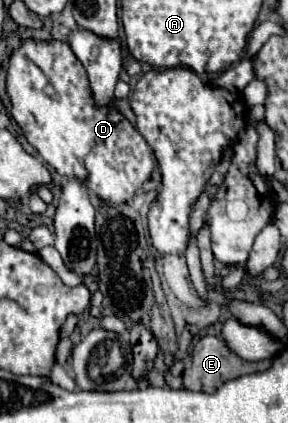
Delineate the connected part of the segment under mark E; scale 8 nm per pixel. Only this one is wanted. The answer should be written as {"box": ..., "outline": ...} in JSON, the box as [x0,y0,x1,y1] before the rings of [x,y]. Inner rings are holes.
{"box":[183,335,271,393],"outline":[[[205,335],[201,337],[195,347],[193,347],[193,353],[191,353],[191,367],[187,371],[183,371],[183,383],[185,383],[185,389],[189,391],[203,391],[203,393],[215,393],[225,381],[231,381],[231,379],[237,379],[241,375],[249,375],[249,373],[259,373],[259,371],[267,371],[271,365],[271,361],[245,361],[241,359],[239,355],[235,355],[227,343],[221,339],[221,337],[211,337],[211,335]]]}

